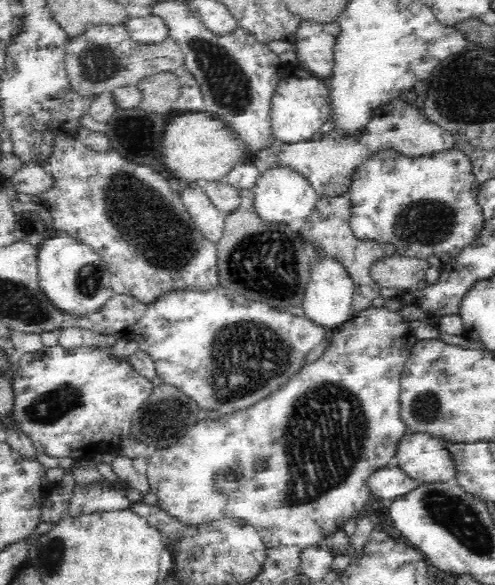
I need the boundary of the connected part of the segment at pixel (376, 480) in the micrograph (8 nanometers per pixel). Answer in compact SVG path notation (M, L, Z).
M394 466L376 470L370 476L370 488L381 500L396 501L396 498L414 492L422 483L408 475L404 469Z

